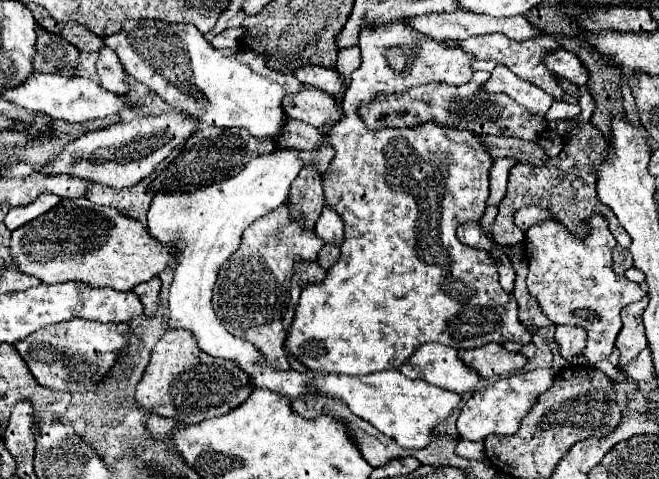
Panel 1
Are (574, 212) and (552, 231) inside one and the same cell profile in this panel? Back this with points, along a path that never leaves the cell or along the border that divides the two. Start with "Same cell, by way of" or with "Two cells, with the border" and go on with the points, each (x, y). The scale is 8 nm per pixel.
Two cells, with the border (553, 219), (563, 224), (570, 232), (575, 233), (577, 237), (584, 239), (591, 232), (589, 219), (592, 219), (594, 216), (602, 216)

